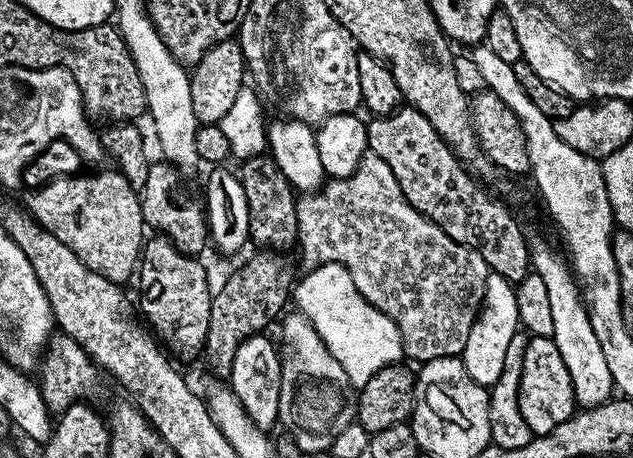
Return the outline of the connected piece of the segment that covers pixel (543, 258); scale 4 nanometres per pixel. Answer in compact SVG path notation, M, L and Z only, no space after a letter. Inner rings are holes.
M531 238L529 244L533 274L540 276L548 288L554 326L552 338L556 349L560 349L560 357L564 357L564 369L568 369L568 377L572 377L574 402L582 409L599 407L615 394L616 388L608 369L608 360L604 358L604 349L600 349L600 341L596 341L596 333L592 333L590 318L586 312L586 304L582 302L576 277L567 260L561 254L558 256L544 240Z

